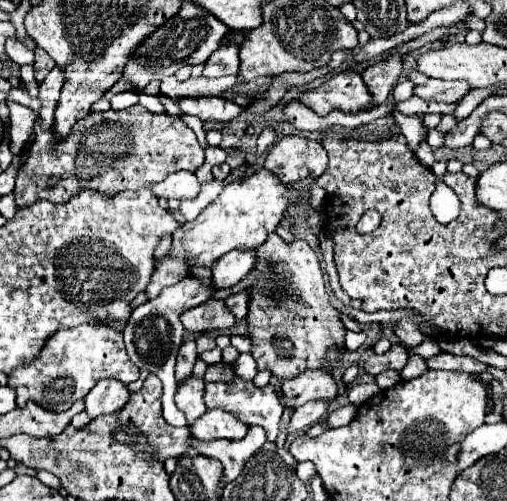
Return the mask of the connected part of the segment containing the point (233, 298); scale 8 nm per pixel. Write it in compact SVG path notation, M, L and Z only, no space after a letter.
M247 292L229 294L229 296L225 298L225 304L227 304L227 308L233 312L233 316L235 316L237 320L241 320L241 318L245 318L245 316L247 316L247 302L249 302L249 296L247 296Z

